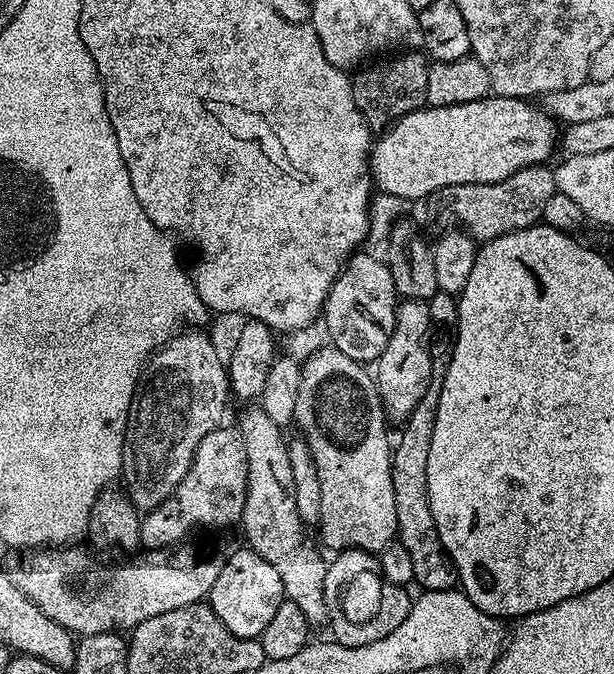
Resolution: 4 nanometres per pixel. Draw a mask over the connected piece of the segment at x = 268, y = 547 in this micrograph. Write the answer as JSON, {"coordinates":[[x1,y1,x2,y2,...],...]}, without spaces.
{"coordinates":[[259,406,248,408,241,414,238,431,246,446,248,466,248,494,240,519,244,536,248,539,245,540,247,547,266,558,266,562,278,570,286,599,294,602,294,606,298,606,298,610,302,610,313,625,323,625,328,614,324,597,328,566,325,557,320,557,321,549,316,549,304,533,306,525,298,512,288,440,280,433,283,432,281,425,272,421,270,414]]}

